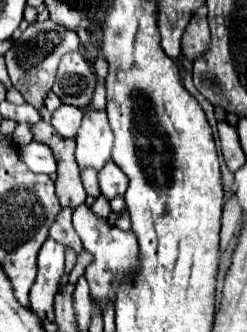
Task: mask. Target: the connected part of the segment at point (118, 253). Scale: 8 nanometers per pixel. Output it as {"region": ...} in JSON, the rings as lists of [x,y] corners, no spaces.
{"region":[[[81,203],[73,211],[73,227],[83,241],[83,247],[95,257],[93,263],[87,267],[85,277],[89,281],[91,295],[95,295],[95,299],[99,299],[101,307],[103,307],[107,303],[107,299],[115,297],[125,273],[133,271],[133,267],[137,267],[137,261],[139,261],[137,237],[133,231],[121,231],[117,225],[109,225],[107,219],[97,217],[87,203]]]}

